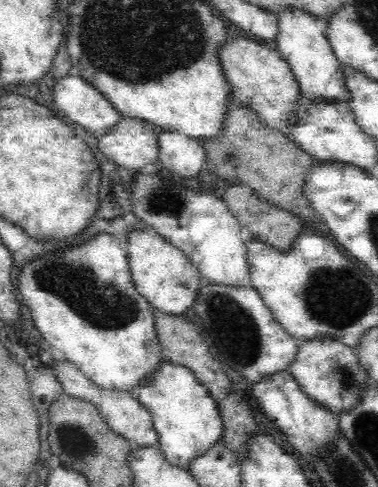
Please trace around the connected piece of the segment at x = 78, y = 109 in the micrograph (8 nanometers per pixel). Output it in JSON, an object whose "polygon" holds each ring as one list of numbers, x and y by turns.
{"polygon":[[73,72,53,84,55,106,69,123,77,123,87,128,91,136,98,137,121,116,89,81]]}

